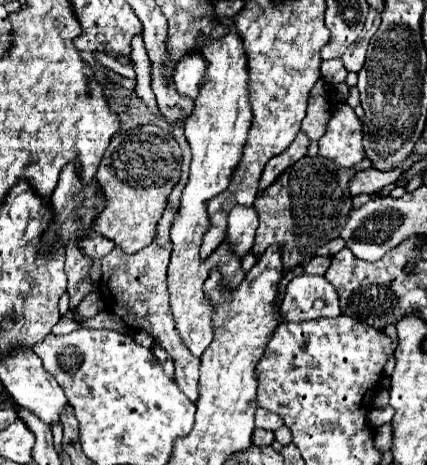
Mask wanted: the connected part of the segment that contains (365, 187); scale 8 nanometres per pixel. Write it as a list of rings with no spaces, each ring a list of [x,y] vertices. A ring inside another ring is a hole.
[[[402,164],[392,172],[380,172],[376,168],[370,168],[370,170],[364,170],[364,174],[354,174],[350,184],[348,184],[350,196],[358,196],[358,194],[370,194],[372,196],[382,186],[396,182],[400,174],[402,174]]]

